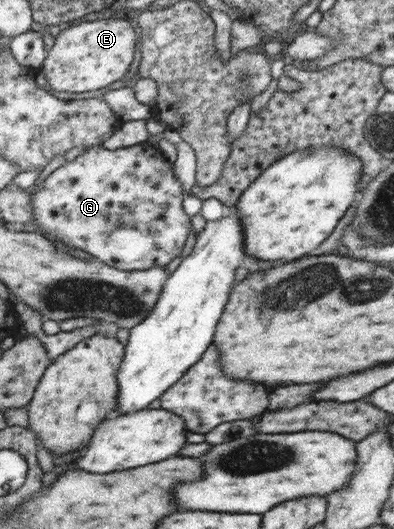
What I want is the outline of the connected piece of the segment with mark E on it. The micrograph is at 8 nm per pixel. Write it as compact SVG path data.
M105 17L95 21L81 22L67 29L61 29L55 39L52 49L48 52L44 65L39 69L48 81L47 87L61 92L93 92L111 86L127 76L137 50L137 32L129 19L115 19Z

